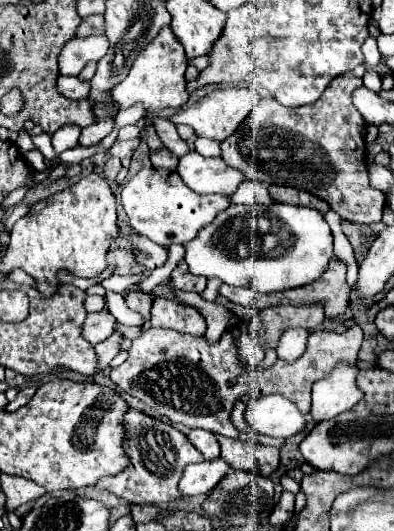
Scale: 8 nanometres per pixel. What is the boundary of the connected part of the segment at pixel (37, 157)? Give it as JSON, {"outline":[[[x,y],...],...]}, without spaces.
{"outline":[[[39,150],[29,151],[24,155],[24,157],[27,163],[29,163],[29,165],[33,167],[35,171],[40,172],[46,169],[46,165],[44,163],[44,156]]]}

